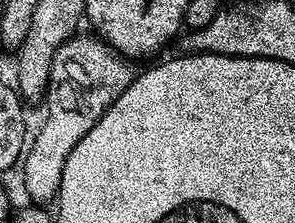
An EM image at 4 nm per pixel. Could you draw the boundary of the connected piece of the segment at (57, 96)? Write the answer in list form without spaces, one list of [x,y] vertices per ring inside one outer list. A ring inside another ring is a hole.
[[[73,36],[69,42],[62,44],[54,56],[54,64],[50,68],[50,80],[48,81],[48,92],[46,95],[46,107],[48,106],[48,115],[44,118],[44,123],[40,126],[40,131],[36,134],[36,139],[31,139],[26,153],[22,158],[22,167],[24,166],[24,190],[29,194],[31,201],[36,204],[48,204],[48,201],[55,199],[60,193],[62,184],[62,172],[66,168],[66,160],[70,152],[102,120],[102,116],[126,92],[126,88],[132,83],[134,77],[133,64],[127,57],[113,50],[103,38],[91,36],[92,38],[80,38]]]

